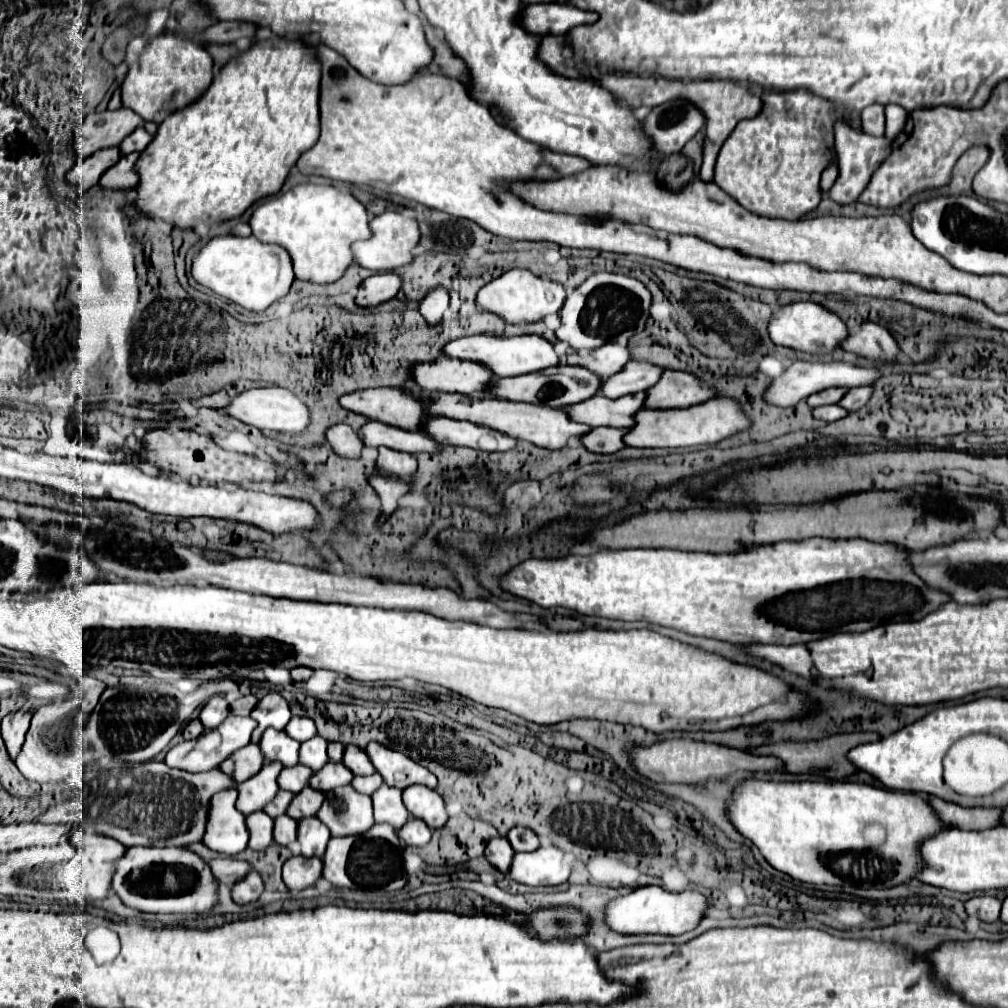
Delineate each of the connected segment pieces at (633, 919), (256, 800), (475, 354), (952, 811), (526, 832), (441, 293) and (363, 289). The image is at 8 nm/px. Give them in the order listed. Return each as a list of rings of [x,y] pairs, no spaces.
[[[641,886],[629,894],[613,898],[605,906],[605,924],[617,934],[665,934],[679,936],[693,930],[707,910],[707,898],[697,890],[685,890],[679,894],[667,892],[659,886]]]
[[[265,762],[265,768],[261,768],[261,772],[257,772],[253,778],[239,782],[237,784],[237,810],[241,810],[245,816],[257,810],[263,810],[265,804],[273,802],[273,798],[279,792],[279,784],[277,784],[277,776],[281,772],[281,764],[277,762]]]
[[[489,334],[463,336],[463,338],[457,338],[457,340],[449,342],[443,348],[443,352],[445,352],[445,356],[451,356],[451,358],[485,364],[499,378],[521,376],[521,374],[537,372],[537,370],[559,364],[559,358],[553,350],[553,344],[549,344],[545,338],[535,336],[535,334],[531,334],[531,336],[489,336]]]
[[[935,796],[929,798],[929,806],[935,810],[937,818],[945,826],[965,828],[965,830],[985,830],[999,824],[997,812],[1001,812],[1001,808],[963,808],[959,804]]]
[[[515,826],[509,832],[507,840],[511,842],[511,846],[513,846],[515,852],[533,852],[533,850],[539,848],[537,834],[533,830],[529,830],[529,828],[523,828],[523,826]]]
[[[433,288],[419,304],[419,312],[429,324],[439,324],[443,318],[445,308],[449,306],[449,292],[447,288]]]
[[[383,272],[373,274],[359,286],[359,294],[355,302],[359,306],[377,306],[381,302],[387,302],[397,296],[401,290],[401,276],[395,272]]]

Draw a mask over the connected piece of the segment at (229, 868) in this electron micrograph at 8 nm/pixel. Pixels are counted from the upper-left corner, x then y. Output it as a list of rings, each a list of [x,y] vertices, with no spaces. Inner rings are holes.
[[[217,858],[217,860],[211,860],[209,864],[213,864],[213,872],[217,872],[217,880],[229,886],[243,880],[251,870],[249,862],[237,860],[237,858]]]

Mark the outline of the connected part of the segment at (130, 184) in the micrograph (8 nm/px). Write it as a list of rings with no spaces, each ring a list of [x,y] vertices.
[[[133,152],[129,156],[121,156],[121,160],[117,164],[113,164],[113,168],[109,168],[99,184],[103,188],[121,188],[121,190],[131,190],[137,186],[137,174],[133,170],[135,162],[139,158],[139,152]]]

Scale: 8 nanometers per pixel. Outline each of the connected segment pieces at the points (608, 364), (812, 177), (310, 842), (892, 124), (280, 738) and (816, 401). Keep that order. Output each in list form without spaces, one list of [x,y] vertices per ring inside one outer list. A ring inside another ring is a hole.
[[[609,342],[603,348],[593,350],[585,358],[579,354],[567,356],[567,364],[583,364],[585,368],[593,368],[593,372],[605,378],[621,372],[629,360],[631,360],[629,346],[621,346],[617,342]]]
[[[807,90],[765,92],[761,94],[761,98],[765,98],[765,110],[761,110],[761,116],[741,120],[731,136],[723,142],[717,156],[713,180],[745,210],[753,214],[767,218],[799,220],[807,212],[815,210],[823,198],[821,172],[833,158],[837,158],[833,148],[833,122],[841,116],[841,112],[835,110],[827,100],[821,100]]]
[[[309,818],[309,820],[299,820],[299,830],[297,830],[297,840],[301,844],[301,854],[311,858],[323,858],[327,842],[331,834],[325,824],[321,824],[319,818]]]
[[[887,104],[885,106],[885,116],[887,116],[887,132],[885,132],[885,136],[893,140],[903,130],[905,120],[907,120],[907,112],[901,106]]]
[[[269,728],[261,738],[261,752],[265,752],[267,760],[277,760],[283,766],[297,766],[299,764],[299,742],[289,738],[285,732],[273,732]]]
[[[827,388],[827,390],[821,390],[821,392],[813,394],[813,396],[809,396],[807,404],[811,408],[823,406],[823,404],[837,404],[845,394],[847,394],[847,388]]]

